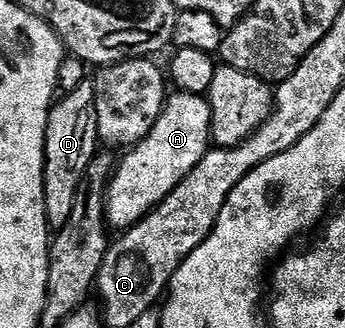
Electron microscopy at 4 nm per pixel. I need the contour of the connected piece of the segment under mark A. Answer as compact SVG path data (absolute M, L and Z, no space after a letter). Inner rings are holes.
M176 91L169 94L164 101L164 108L150 133L141 143L136 144L127 152L124 160L119 160L118 166L113 170L112 177L108 181L108 193L104 197L104 218L107 226L114 229L127 229L135 227L148 212L152 211L160 202L198 165L198 161L210 150L212 137L212 110L207 98L203 95Z

